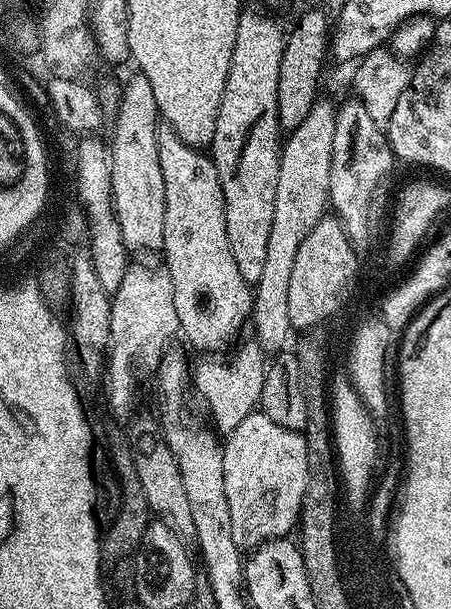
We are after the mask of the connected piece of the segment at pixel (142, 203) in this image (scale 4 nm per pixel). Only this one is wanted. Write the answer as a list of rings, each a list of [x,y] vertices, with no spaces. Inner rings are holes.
[[[132,74],[131,80],[123,83],[123,96],[121,97],[120,108],[117,112],[116,121],[110,128],[111,143],[109,139],[109,158],[111,160],[111,205],[115,213],[115,220],[119,222],[121,229],[121,237],[123,243],[127,247],[128,252],[135,253],[142,247],[162,248],[163,234],[165,233],[165,177],[161,177],[161,161],[157,161],[157,137],[161,130],[159,110],[157,109],[157,97],[153,97],[153,89],[149,85],[149,81],[141,74]]]

